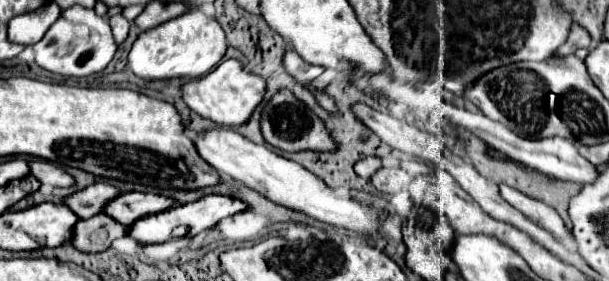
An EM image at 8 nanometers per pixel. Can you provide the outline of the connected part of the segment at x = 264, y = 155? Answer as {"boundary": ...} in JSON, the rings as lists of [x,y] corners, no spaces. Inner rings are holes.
{"boundary":[[[221,127],[207,129],[207,131],[203,131],[201,137],[193,139],[193,143],[195,143],[195,149],[199,151],[199,155],[213,169],[217,169],[219,175],[235,179],[235,181],[259,191],[273,203],[283,205],[287,209],[295,209],[299,213],[305,213],[317,221],[371,235],[379,229],[379,217],[385,215],[383,211],[367,207],[365,203],[359,203],[355,199],[337,197],[333,193],[333,189],[329,189],[319,177],[309,173],[299,163],[289,161],[289,159],[269,151],[263,145],[255,145],[253,141],[249,141],[247,137],[239,135],[233,129],[221,129]]]}

